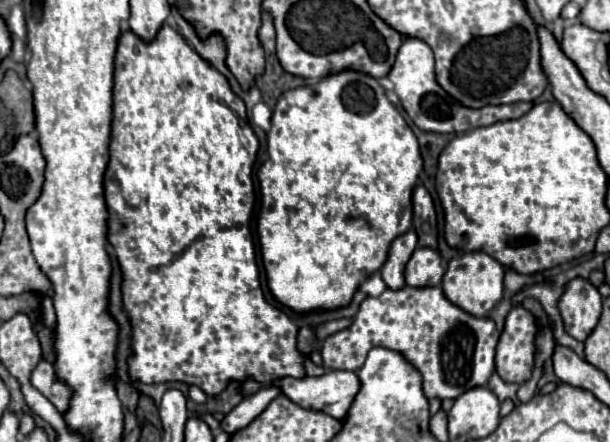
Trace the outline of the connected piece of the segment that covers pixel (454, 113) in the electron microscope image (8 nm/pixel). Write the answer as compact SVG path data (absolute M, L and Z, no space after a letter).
M406 38L404 40L388 78L394 82L394 90L400 98L400 102L402 102L404 110L412 118L412 122L420 130L436 132L436 134L466 132L466 130L472 130L472 128L490 126L490 124L500 122L500 120L516 120L516 118L524 116L534 106L532 102L516 102L516 104L504 104L504 106L484 106L484 108L478 108L478 110L470 110L462 104L458 106L458 102L454 102L454 98L450 98L450 94L446 94L442 90L442 86L438 86L436 76L434 76L434 54L432 54L430 46L422 40L418 40L418 38Z

